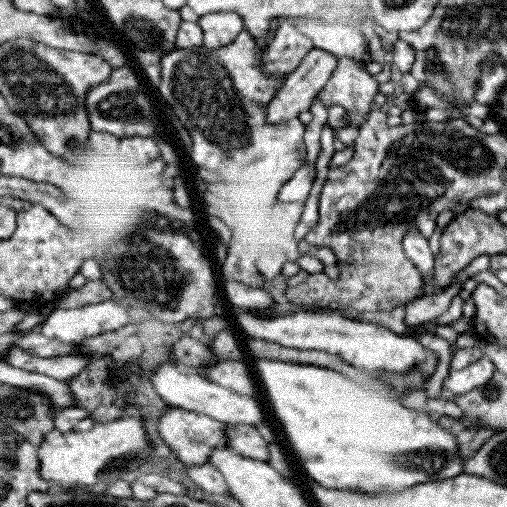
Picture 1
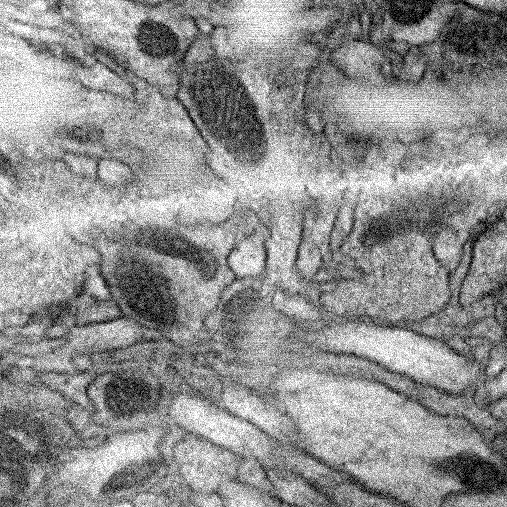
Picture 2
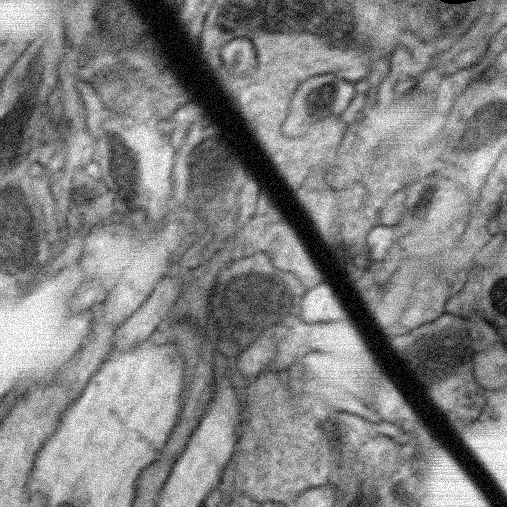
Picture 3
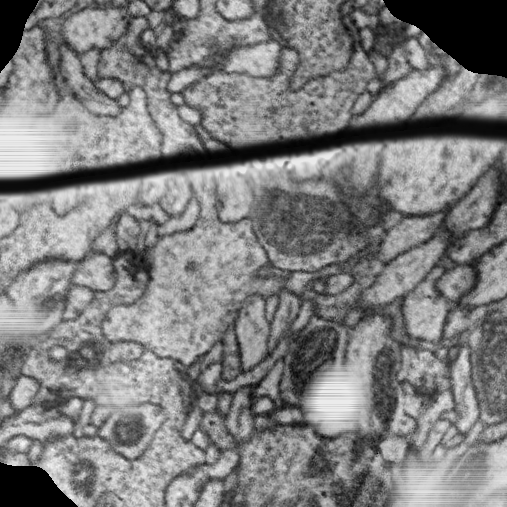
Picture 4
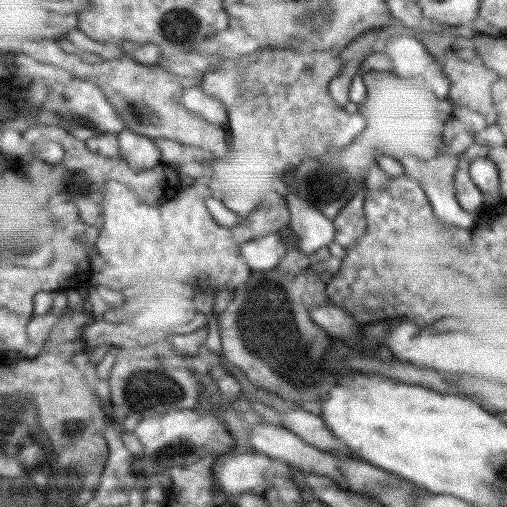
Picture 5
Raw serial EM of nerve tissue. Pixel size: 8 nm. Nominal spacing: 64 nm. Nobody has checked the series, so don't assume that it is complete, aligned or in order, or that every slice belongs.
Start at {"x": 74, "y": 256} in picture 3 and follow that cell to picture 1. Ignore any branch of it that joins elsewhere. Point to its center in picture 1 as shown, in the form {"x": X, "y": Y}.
{"x": 210, "y": 479}

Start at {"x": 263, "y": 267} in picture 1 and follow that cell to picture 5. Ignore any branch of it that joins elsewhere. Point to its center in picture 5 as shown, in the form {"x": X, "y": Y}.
{"x": 313, "y": 229}

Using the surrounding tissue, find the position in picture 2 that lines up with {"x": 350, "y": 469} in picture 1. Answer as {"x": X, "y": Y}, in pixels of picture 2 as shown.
{"x": 387, "y": 473}

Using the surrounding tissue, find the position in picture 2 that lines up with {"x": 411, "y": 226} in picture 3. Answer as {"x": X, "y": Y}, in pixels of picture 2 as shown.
{"x": 94, "y": 140}

